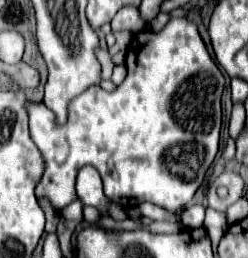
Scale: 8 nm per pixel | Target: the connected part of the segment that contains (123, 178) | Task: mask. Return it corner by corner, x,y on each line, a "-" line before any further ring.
170,19
168,25
154,33
154,31
142,31
138,35
132,37
132,43
128,47
126,53
126,69
128,75
124,79
122,85
118,85
114,91
104,91
98,85
88,87
88,91
80,93
76,99
72,99
72,103
68,105
68,121
64,125
60,125
56,121
56,115
44,105
44,103
30,103
28,105
28,115
30,115
30,135
32,141
36,143
36,147
42,151
44,161
46,161
46,171
42,175
42,181
36,187
36,195
38,197
48,197
52,201
52,205
56,205
56,209
62,209
64,205
72,203
76,199
76,191
74,191
74,181
78,175
78,169
82,169
84,165
92,165
98,169
102,181
104,181
104,195
120,205
140,205
142,201
150,201
156,205
182,205
182,203
190,203
194,193
198,191
198,187
202,185
206,171
210,169
216,153
218,153
218,145
220,145
220,125
222,125
222,109
220,109
220,99
222,99
222,89
224,89
224,75
218,69
218,65
212,61
202,37
198,35
198,29
192,21
188,19

